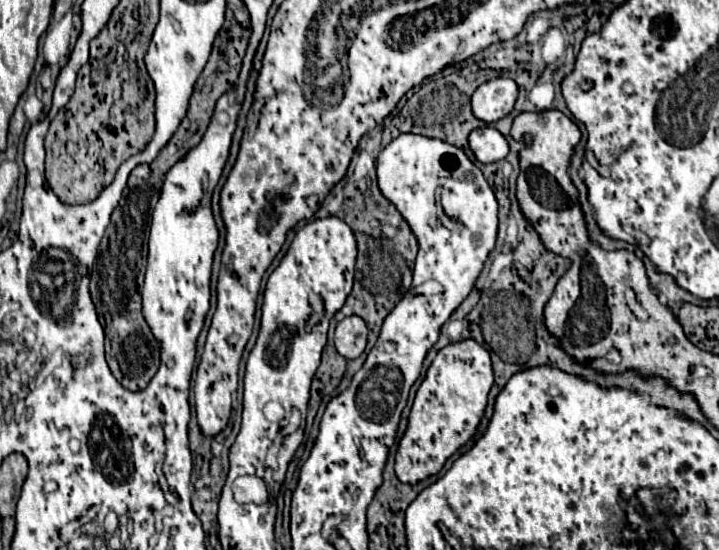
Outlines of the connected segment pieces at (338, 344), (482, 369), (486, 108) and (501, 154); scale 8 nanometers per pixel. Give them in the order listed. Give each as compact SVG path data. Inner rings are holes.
M349 316L337 324L335 348L347 360L355 360L367 346L367 326L359 316Z
M463 340L463 342L455 342L439 350L437 358L427 370L427 376L421 388L417 390L407 432L401 438L397 454L395 454L395 474L403 484L417 484L429 476L435 476L445 466L445 462L475 436L481 424L481 418L485 414L491 388L493 388L491 358L489 358L489 352L481 344L477 344L475 340Z
M499 76L481 84L475 90L471 98L473 114L483 122L493 124L513 110L515 100L517 100L517 84L511 78Z
M485 126L485 128L473 130L469 134L469 146L471 146L475 158L479 162L483 162L483 164L491 164L491 162L503 160L507 156L507 152L509 152L507 140L493 126Z

